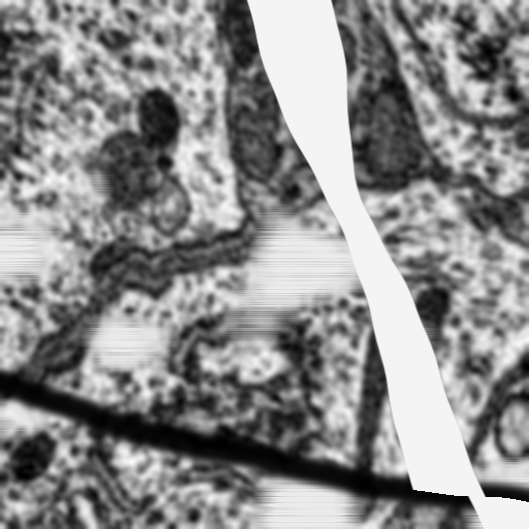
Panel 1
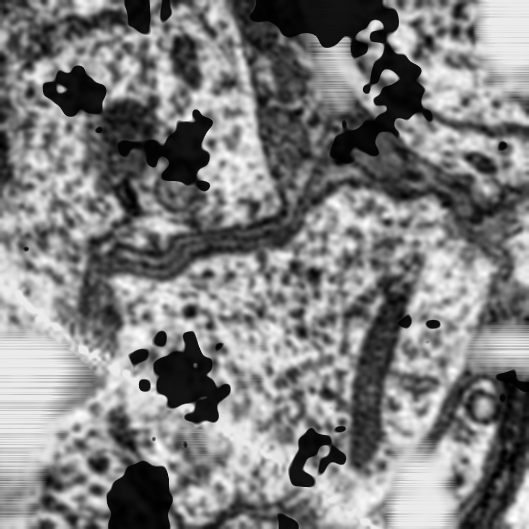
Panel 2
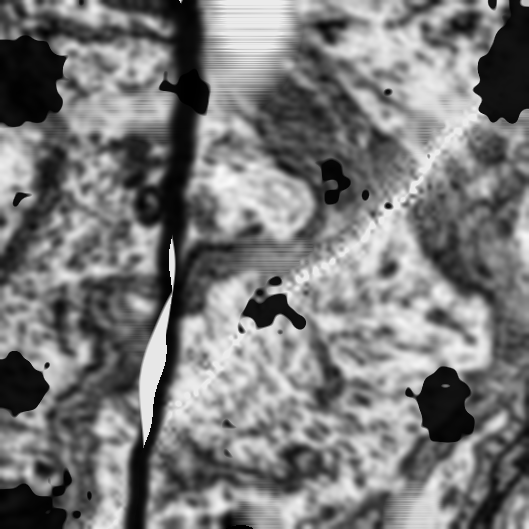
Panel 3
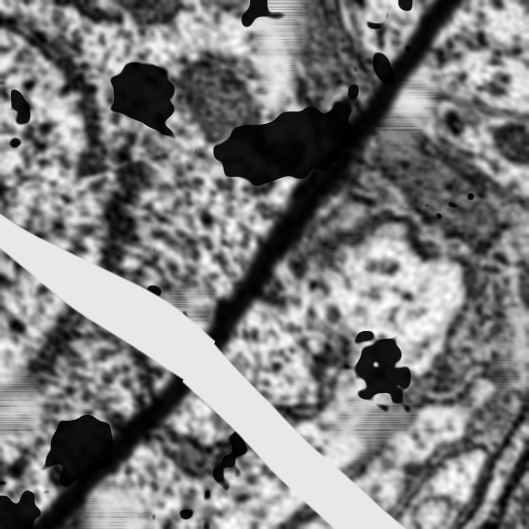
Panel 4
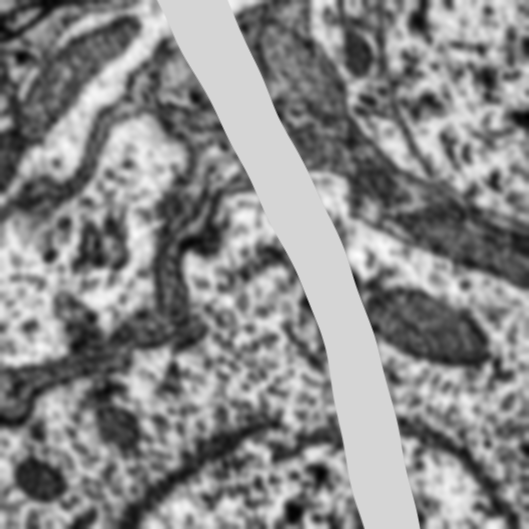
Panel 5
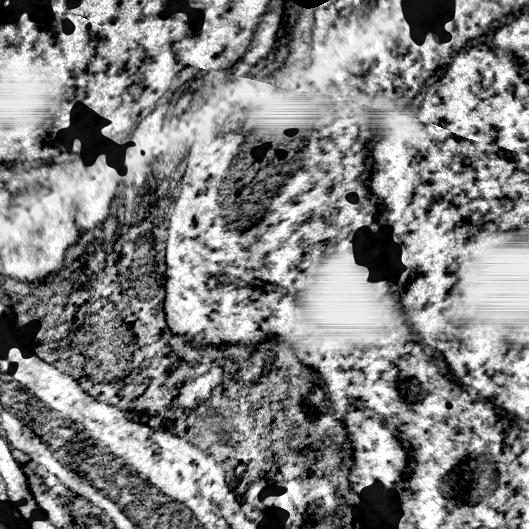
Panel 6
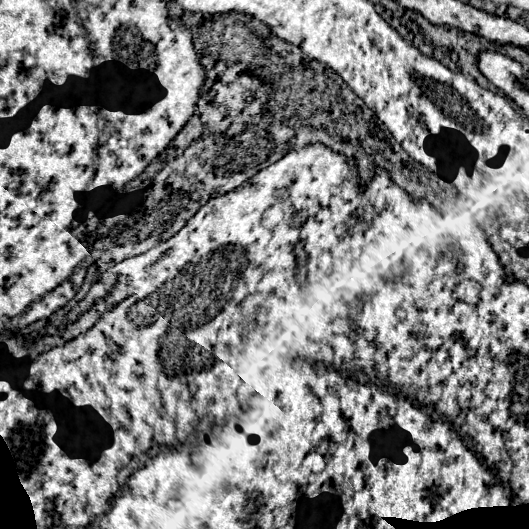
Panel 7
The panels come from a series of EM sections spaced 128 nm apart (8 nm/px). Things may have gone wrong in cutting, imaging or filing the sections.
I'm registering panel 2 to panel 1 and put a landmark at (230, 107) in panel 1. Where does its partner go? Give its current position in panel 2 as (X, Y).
(242, 69)

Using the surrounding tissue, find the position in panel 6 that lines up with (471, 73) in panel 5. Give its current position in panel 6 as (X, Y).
(33, 50)

